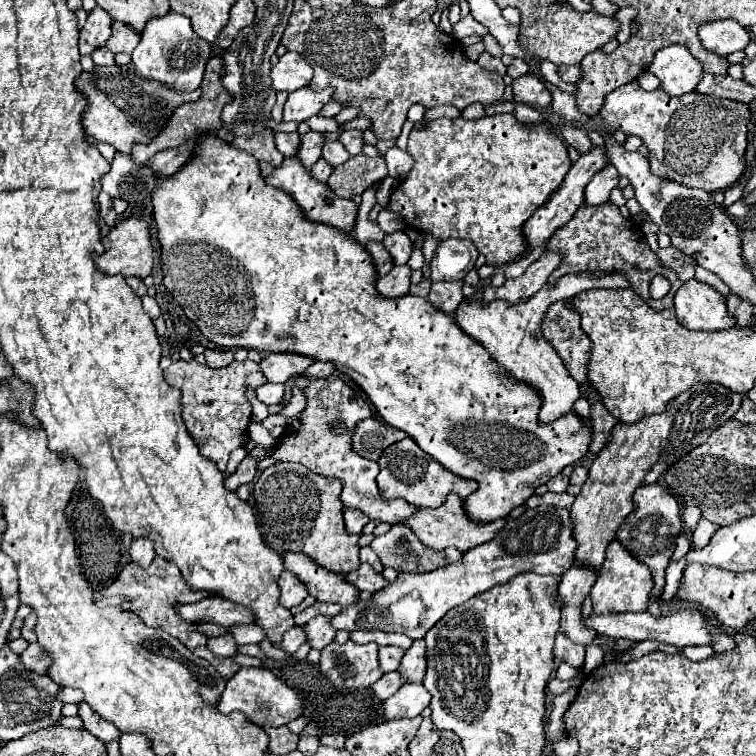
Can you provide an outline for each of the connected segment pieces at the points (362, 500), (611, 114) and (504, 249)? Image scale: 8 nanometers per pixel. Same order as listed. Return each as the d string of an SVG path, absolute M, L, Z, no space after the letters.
M338 375L310 381L310 385L304 389L304 395L306 395L308 407L300 413L300 421L302 421L300 429L288 427L288 431L276 441L274 449L254 447L250 455L260 457L268 453L270 457L276 457L278 461L296 461L318 475L340 479L344 485L340 495L344 507L356 507L370 519L390 523L390 525L410 519L416 513L416 507L410 505L406 499L384 499L376 485L376 475L380 473L378 463L372 463L352 451L350 437L354 427L358 425L358 421L372 415L366 399Z
M632 81L606 95L600 117L606 127L638 135L644 141L650 149L652 173L658 177L714 193L732 187L746 171L750 111L740 101L700 93L670 97L660 89L644 91L638 81Z
M512 113L492 115L476 119L478 125L466 125L466 119L436 119L424 129L414 129L408 137L408 151L416 159L410 175L398 185L390 197L390 209L406 219L416 229L430 231L438 241L456 237L470 239L490 265L506 265L518 259L528 243L522 235L524 221L544 205L550 195L564 181L572 161L566 145L558 139L550 123L526 125L516 121Z

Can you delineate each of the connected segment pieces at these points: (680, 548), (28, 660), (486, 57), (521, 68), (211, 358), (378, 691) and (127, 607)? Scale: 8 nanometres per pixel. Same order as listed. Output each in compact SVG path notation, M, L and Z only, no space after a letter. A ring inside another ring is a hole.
M680 531L680 535L678 537L682 537L682 541L678 541L678 545L676 545L676 551L674 551L674 557L672 557L672 561L676 561L676 559L682 559L692 547L694 547L694 543L692 543L692 539L684 533L684 531Z
M30 643L28 649L20 655L20 661L24 663L24 667L40 673L40 675L46 675L48 671L48 653L46 651L40 651L40 645L38 643Z
M484 51L480 57L478 57L477 63L488 69L489 71L494 71L499 75L503 76L506 74L507 67L503 63L499 63L499 58L492 56L487 51Z
M514 59L514 61L512 61L512 65L508 67L508 75L512 75L514 79L516 79L516 77L526 75L528 71L530 71L530 65L528 65L528 63L524 63L522 59Z
M206 349L206 351L204 351L204 357L206 357L206 365L208 365L208 367L220 369L220 367L226 367L228 363L234 361L234 351L232 351L232 349L222 349L222 351Z
M394 671L394 673L386 673L386 675L382 675L380 677L380 681L376 681L374 685L372 685L372 691L374 691L374 695L378 697L378 699L388 699L390 695L394 695L398 689L400 689L400 685L404 685L404 677L398 673L398 671Z
M154 557L154 563L148 565L148 569L144 567L136 567L132 561L128 565L124 565L124 569L118 573L118 577L114 579L114 583L106 589L104 593L106 597L112 597L112 595L120 595L124 599L122 603L122 611L130 611L130 613L136 613L148 627L160 627L164 631L168 631L170 635L174 635L176 639L180 639L192 653L196 653L198 657L206 659L212 667L216 667L216 671L229 680L240 669L240 665L234 661L234 659L224 659L224 657L216 657L208 647L206 647L206 635L200 633L196 629L196 625L188 623L188 621L182 621L180 615L176 615L176 605L180 603L196 603L200 599L206 599L206 597L212 597L208 595L208 591L192 591L188 585L184 585L182 577L180 577L180 571L174 563L168 563L166 559L162 557Z

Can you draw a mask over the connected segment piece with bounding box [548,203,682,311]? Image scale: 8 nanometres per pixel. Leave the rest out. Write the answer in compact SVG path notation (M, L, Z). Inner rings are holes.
M604 203L604 205L598 205L598 207L582 205L578 209L578 213L572 217L572 221L568 221L568 225L560 227L552 235L548 249L552 249L552 247L556 247L564 255L564 259L562 259L560 267L550 275L548 283L556 283L556 279L560 279L566 273L578 273L578 271L588 271L588 269L590 271L602 269L602 271L626 273L630 283L632 283L632 289L656 311L672 307L672 299L674 299L674 295L676 295L676 291L680 289L680 283L682 283L676 277L676 273L666 269L660 263L660 259L656 257L656 253L650 251L650 247L646 243L646 235L640 231L640 227L634 221L624 219L620 215L618 207L614 207L610 203ZM656 275L664 275L672 283L672 289L664 299L652 299L650 293L648 293L650 281Z

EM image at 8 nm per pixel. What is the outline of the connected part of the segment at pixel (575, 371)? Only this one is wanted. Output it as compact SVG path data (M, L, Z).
M566 301L550 305L542 323L542 335L562 357L568 373L578 383L586 383L590 339L580 327L580 315Z

